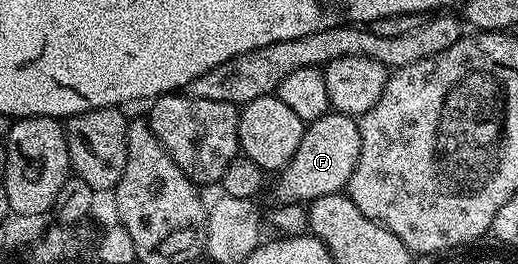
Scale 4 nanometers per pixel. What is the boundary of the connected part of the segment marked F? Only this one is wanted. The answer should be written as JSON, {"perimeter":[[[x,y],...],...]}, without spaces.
{"perimeter":[[[336,112],[308,123],[295,156],[276,175],[276,201],[281,204],[308,204],[319,196],[342,193],[348,187],[351,172],[355,172],[355,164],[359,160],[361,141],[357,123],[354,115]]]}

